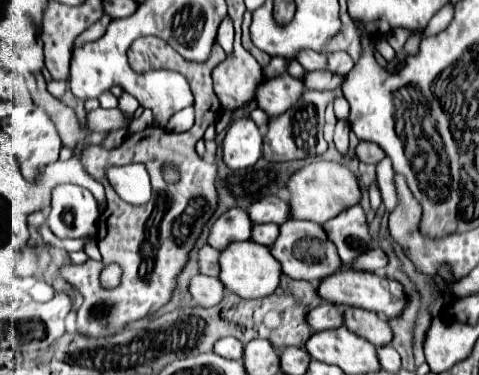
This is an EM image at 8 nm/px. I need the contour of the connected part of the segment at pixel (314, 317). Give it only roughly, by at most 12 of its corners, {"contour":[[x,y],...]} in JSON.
{"contour":[[322,303],[306,317],[314,331],[336,329],[342,307]]}

